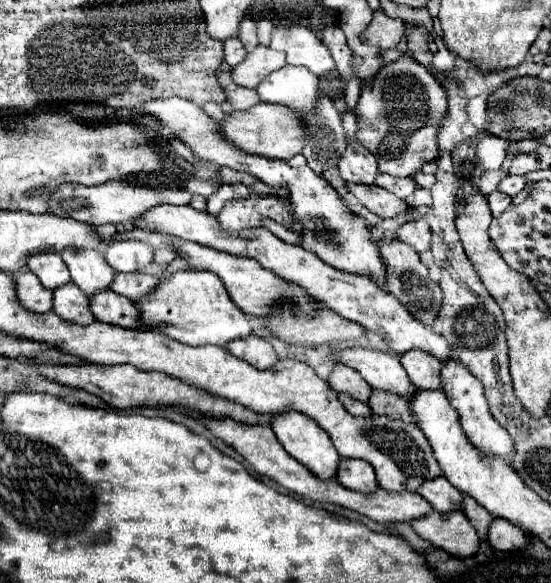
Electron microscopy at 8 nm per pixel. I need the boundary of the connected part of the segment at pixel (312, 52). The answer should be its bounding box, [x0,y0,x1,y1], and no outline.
[271,26,335,76]

